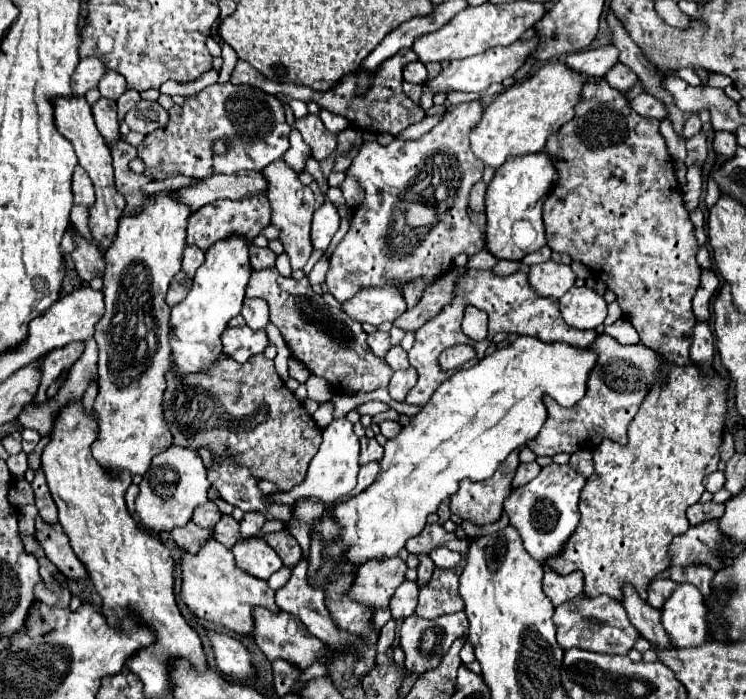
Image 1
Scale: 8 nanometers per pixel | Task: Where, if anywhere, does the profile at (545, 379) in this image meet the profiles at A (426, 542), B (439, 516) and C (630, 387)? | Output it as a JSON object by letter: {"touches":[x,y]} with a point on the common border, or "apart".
{"A":{"touches":[420,532]},"B":{"touches":[436,510]},"C":{"touches":[560,404]}}

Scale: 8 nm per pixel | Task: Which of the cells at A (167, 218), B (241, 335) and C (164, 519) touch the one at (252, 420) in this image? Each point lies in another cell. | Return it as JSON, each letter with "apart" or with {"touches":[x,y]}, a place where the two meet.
{"A":{"touches":[163,409]},"B":{"touches":[241,362]},"C":{"touches":[185,447]}}

